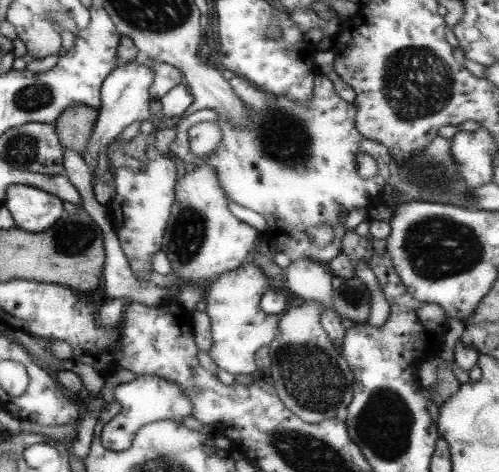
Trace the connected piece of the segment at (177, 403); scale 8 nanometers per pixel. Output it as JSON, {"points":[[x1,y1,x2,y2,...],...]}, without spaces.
{"points":[[136,375,130,382,119,384,112,390,112,398,120,403,120,412,115,414,104,426,100,433,101,445,112,452,128,448,132,436,144,424,158,420,172,420,181,423,186,416,192,414,192,403,184,395,182,389,166,379,156,375]]}

